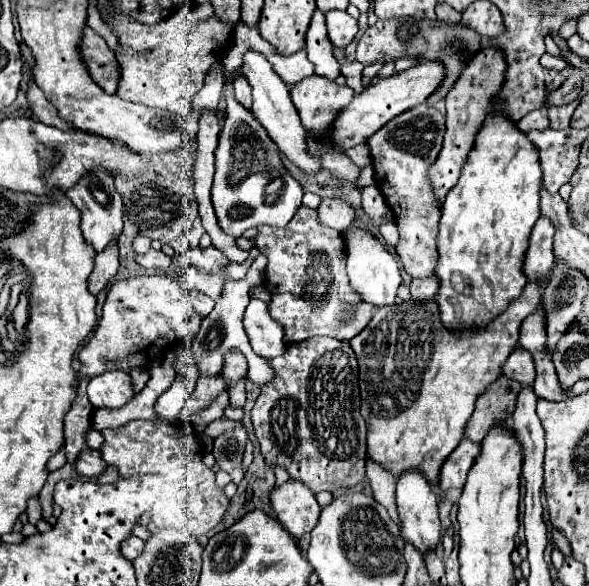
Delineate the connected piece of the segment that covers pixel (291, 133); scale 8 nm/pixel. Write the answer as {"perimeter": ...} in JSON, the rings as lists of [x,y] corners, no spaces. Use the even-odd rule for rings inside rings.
{"perimeter":[[[248,52],[244,56],[244,64],[242,64],[242,70],[244,70],[244,76],[248,80],[248,84],[252,86],[252,98],[254,98],[254,106],[252,106],[252,112],[254,112],[254,118],[264,126],[264,130],[270,134],[270,138],[274,140],[274,144],[278,146],[280,154],[284,158],[288,158],[294,166],[298,166],[302,172],[314,176],[322,170],[322,164],[318,158],[314,158],[310,154],[310,148],[306,144],[306,130],[304,126],[300,124],[300,118],[298,118],[298,112],[294,108],[294,104],[290,102],[290,88],[284,84],[284,80],[272,70],[270,62],[258,54],[258,52]]]}

